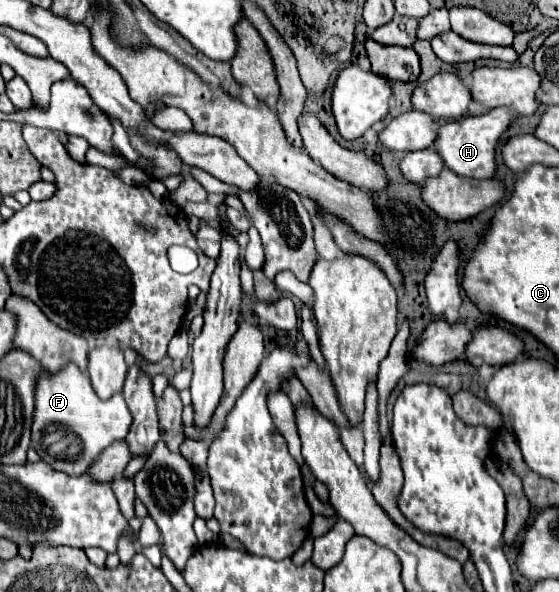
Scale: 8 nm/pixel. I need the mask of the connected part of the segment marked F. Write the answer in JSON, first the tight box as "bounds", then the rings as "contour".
{"bounds":[31,363,133,475],"contour":[[[73,363],[51,375],[51,379],[41,377],[41,381],[37,383],[35,405],[31,445],[45,463],[67,475],[85,473],[103,449],[107,449],[115,441],[125,439],[125,435],[129,433],[129,425],[133,423],[125,399],[121,395],[113,395],[111,399],[101,401],[93,391],[89,377],[81,373]]]}

